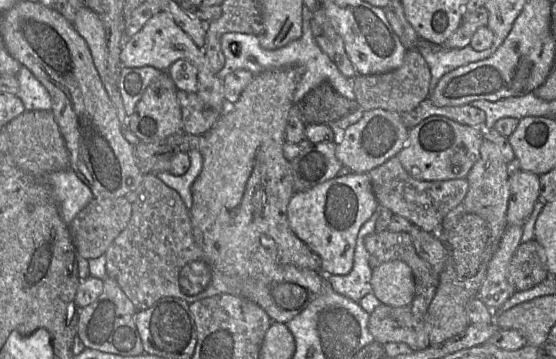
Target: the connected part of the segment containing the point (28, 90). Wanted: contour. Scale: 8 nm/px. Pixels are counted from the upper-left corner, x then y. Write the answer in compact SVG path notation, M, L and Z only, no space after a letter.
M25 66L20 67L16 79L19 84L16 96L23 103L25 110L49 111L52 109L48 91Z

